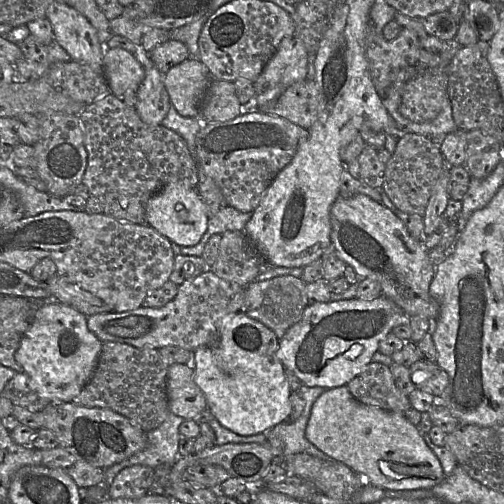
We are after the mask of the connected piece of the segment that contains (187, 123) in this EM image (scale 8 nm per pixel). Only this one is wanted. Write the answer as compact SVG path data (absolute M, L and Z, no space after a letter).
M171 103L169 111L162 121L162 125L177 132L183 137L187 143L189 152L194 159L197 174L203 174L205 177L208 177L197 158L196 151L196 137L202 127L200 118L181 116Z

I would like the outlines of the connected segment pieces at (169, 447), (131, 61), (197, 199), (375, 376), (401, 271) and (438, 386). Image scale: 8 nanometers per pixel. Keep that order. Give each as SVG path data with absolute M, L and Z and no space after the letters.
M168 413L165 421L156 429L147 432L146 447L131 457L105 469L105 484L109 486L124 468L133 465L144 465L155 469L161 464L174 465L179 456L179 427L184 419L173 413Z
M106 48L102 67L109 91L117 97L128 90L136 92L145 77L143 65L122 48Z
M182 183L167 184L159 193L150 198L146 205L146 222L161 235L181 247L198 244L207 230L207 207L197 188L186 187Z
M371 362L346 384L352 396L361 403L384 410L404 413L409 407L409 397L396 386L390 367Z
M364 194L350 197L340 195L330 210L332 250L347 265L351 266L359 279L372 278L379 282L382 295L399 306L408 317L420 316L433 322L439 315L440 305L430 294L430 284L436 274L436 267L429 258L431 243L415 239L405 224L384 204Z
M420 359L410 367L411 380L416 390L433 395L439 399L449 384L446 371L436 363Z

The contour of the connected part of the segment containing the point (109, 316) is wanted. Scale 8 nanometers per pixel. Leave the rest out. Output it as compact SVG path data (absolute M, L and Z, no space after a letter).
M209 268L178 286L173 300L161 308L139 307L127 312L110 312L87 317L88 329L102 342L117 342L136 348L160 349L177 346L194 352L206 344L219 345L221 325L240 312L245 288L218 277Z

